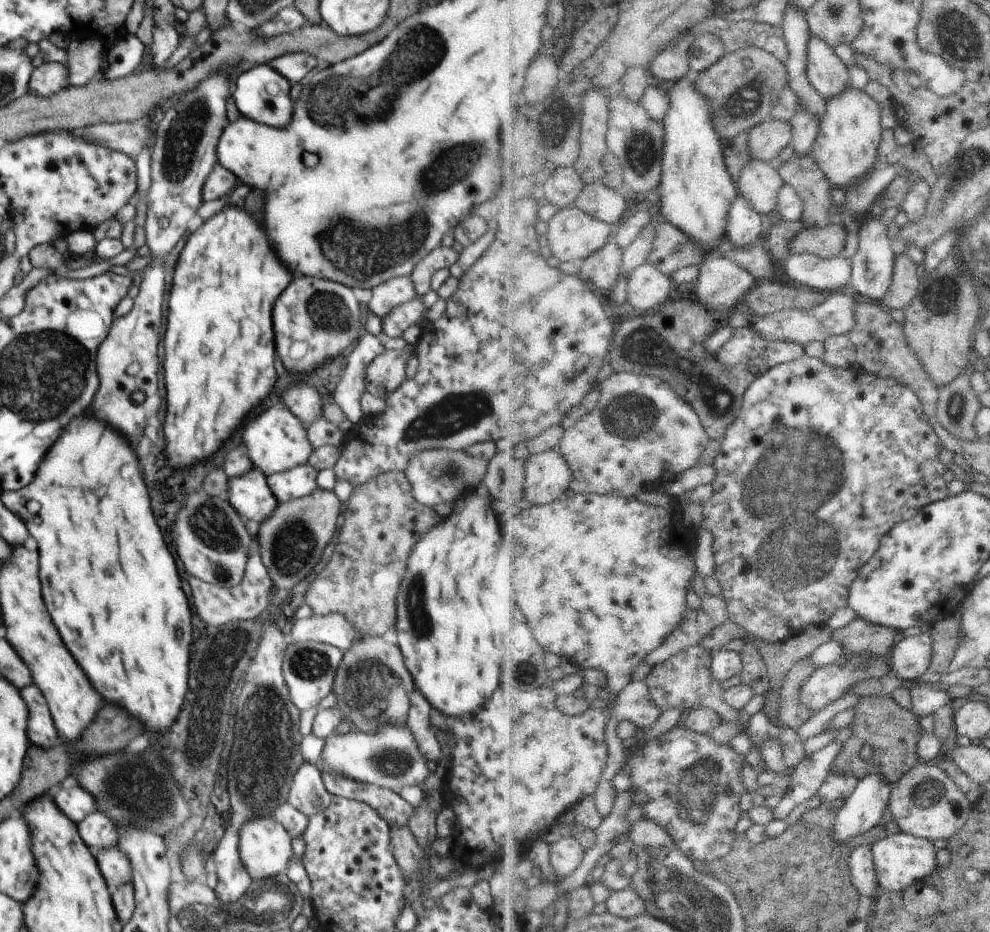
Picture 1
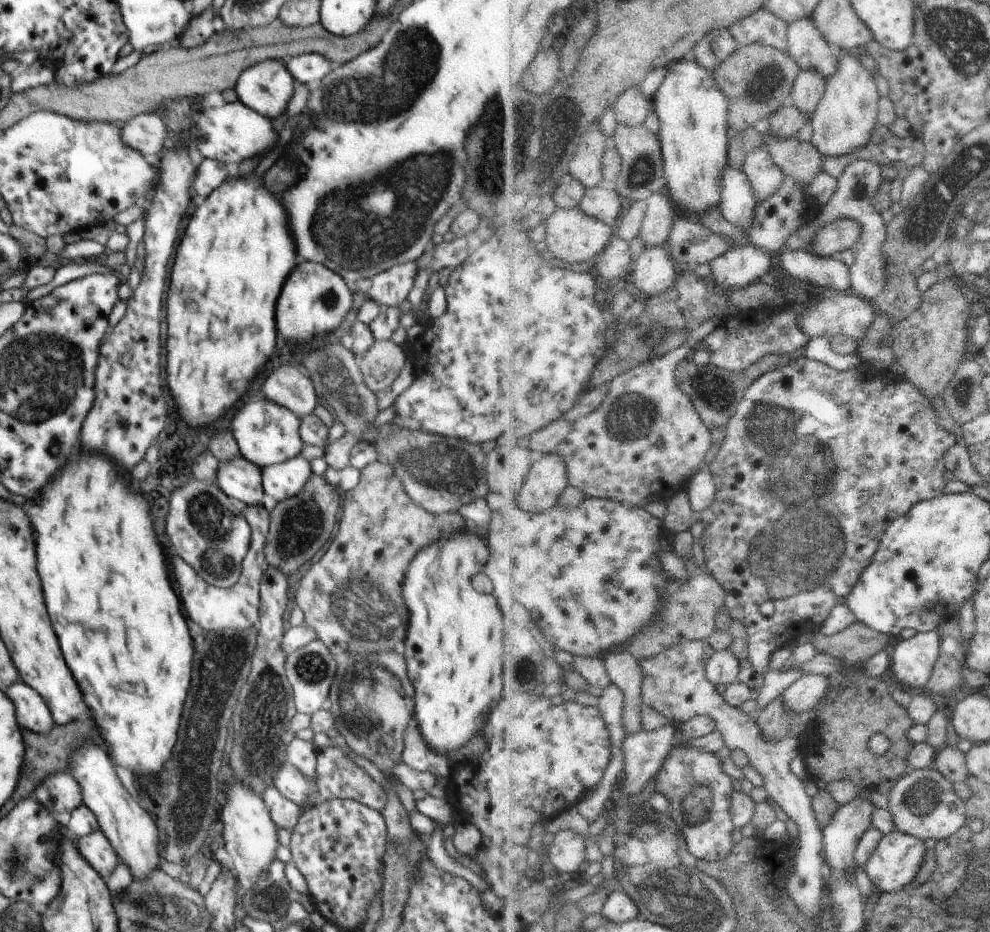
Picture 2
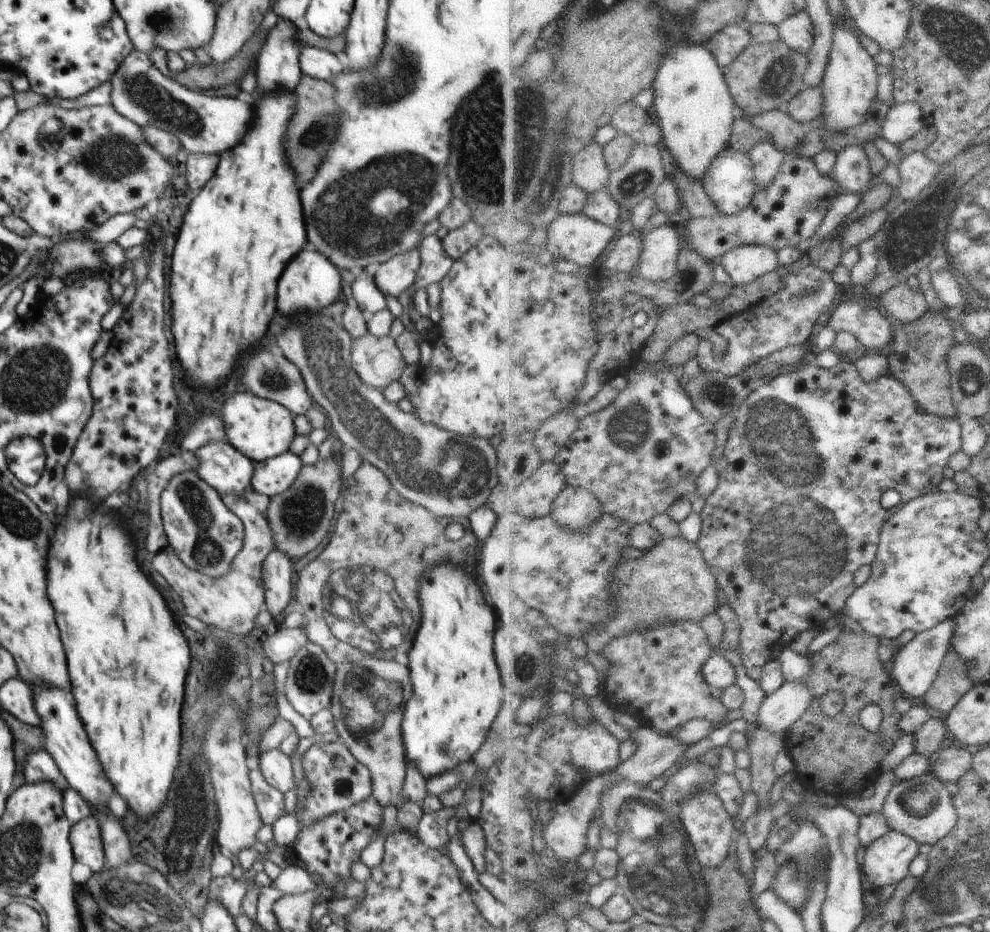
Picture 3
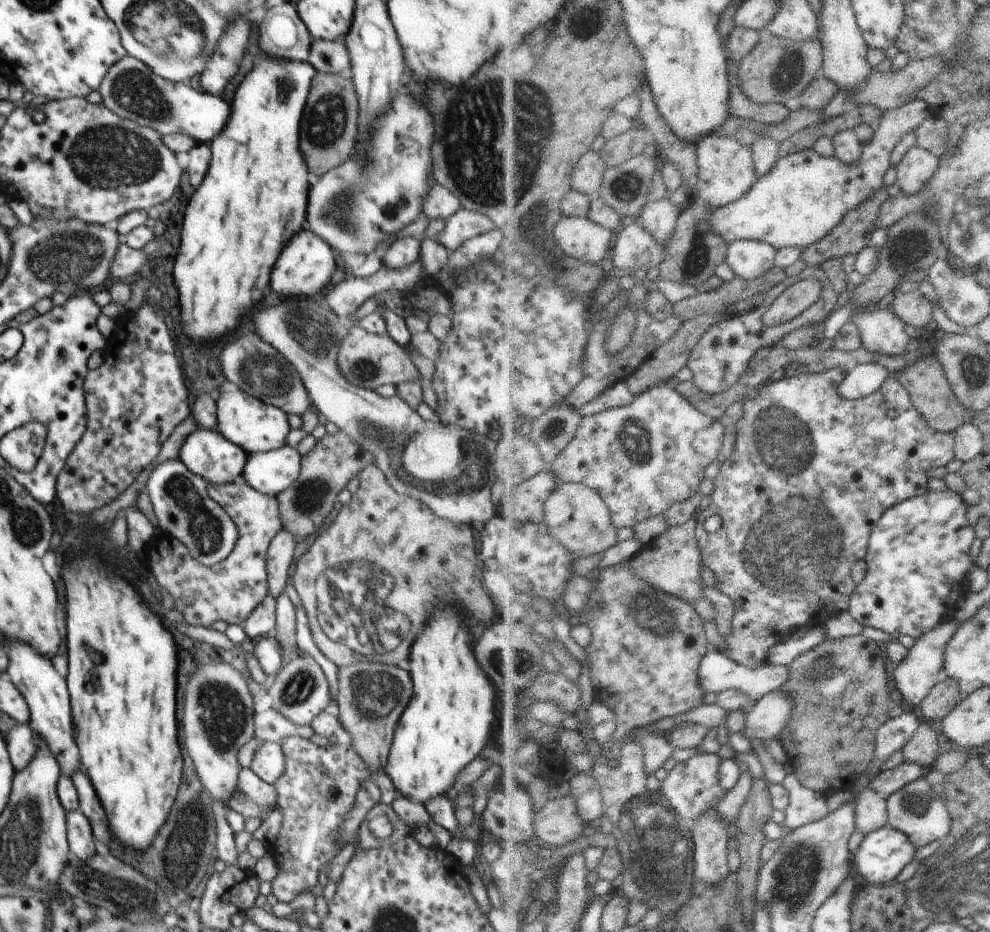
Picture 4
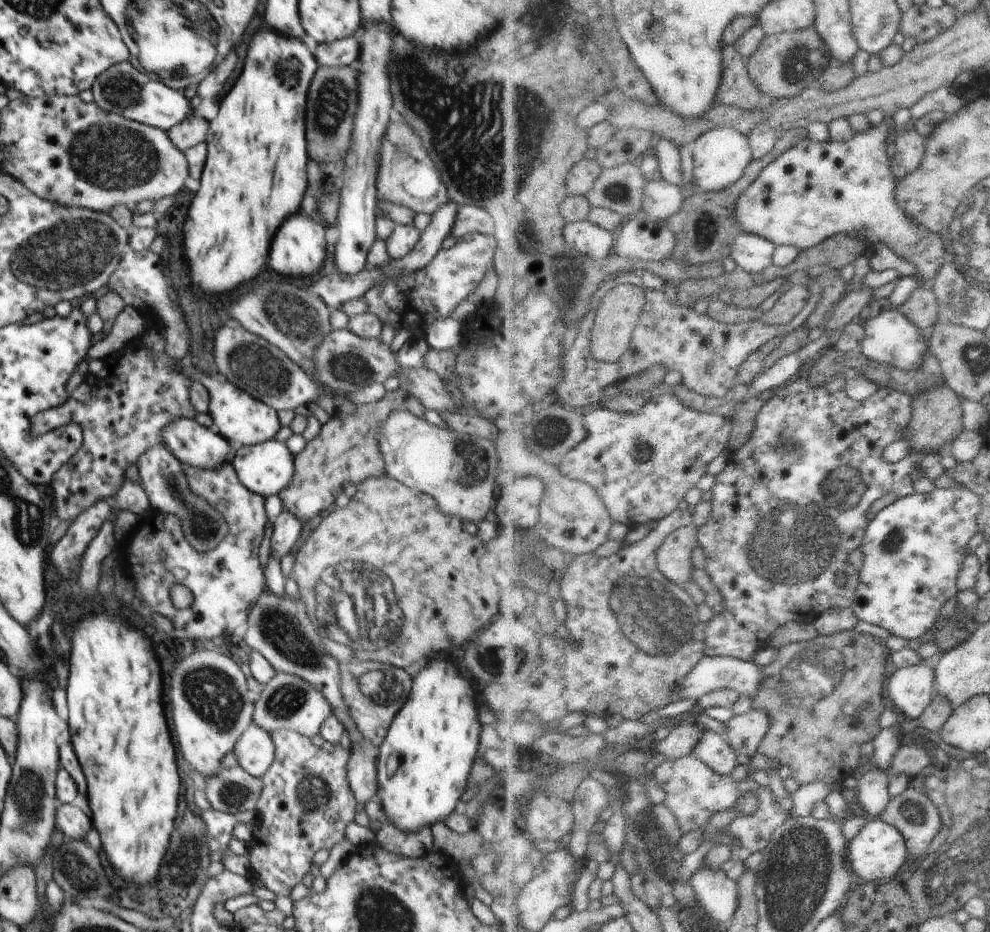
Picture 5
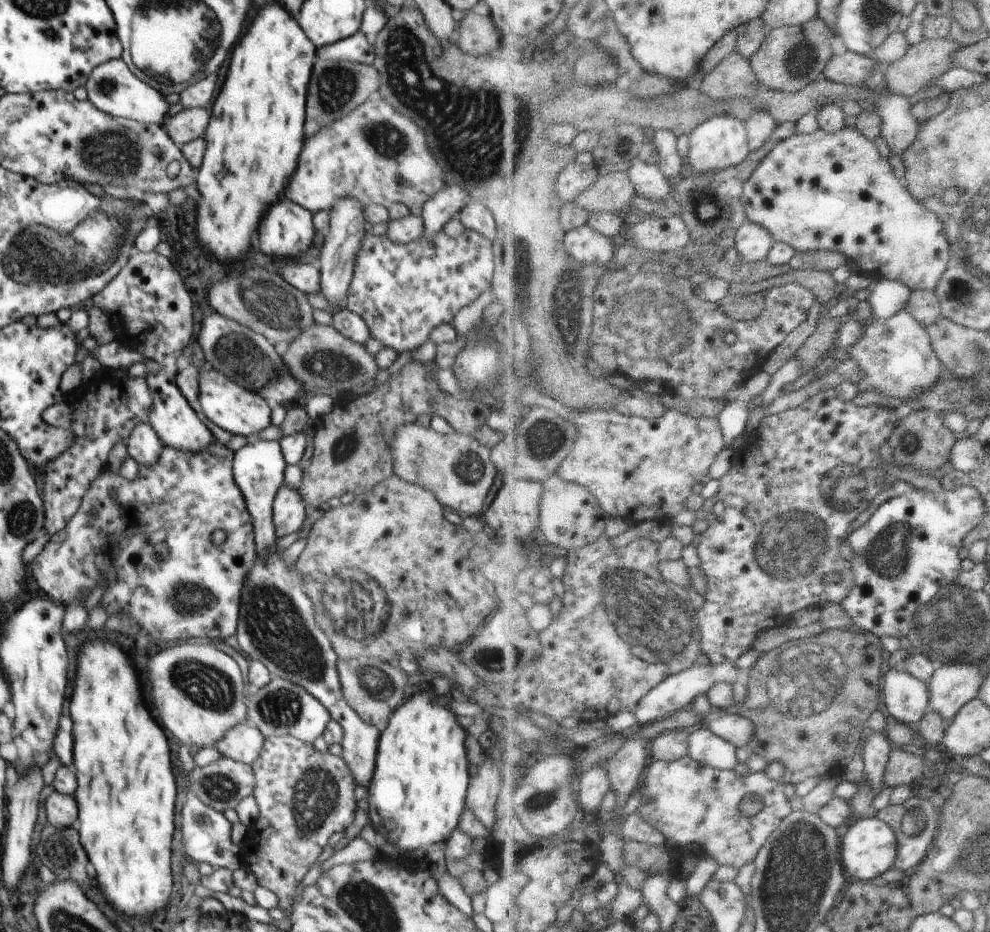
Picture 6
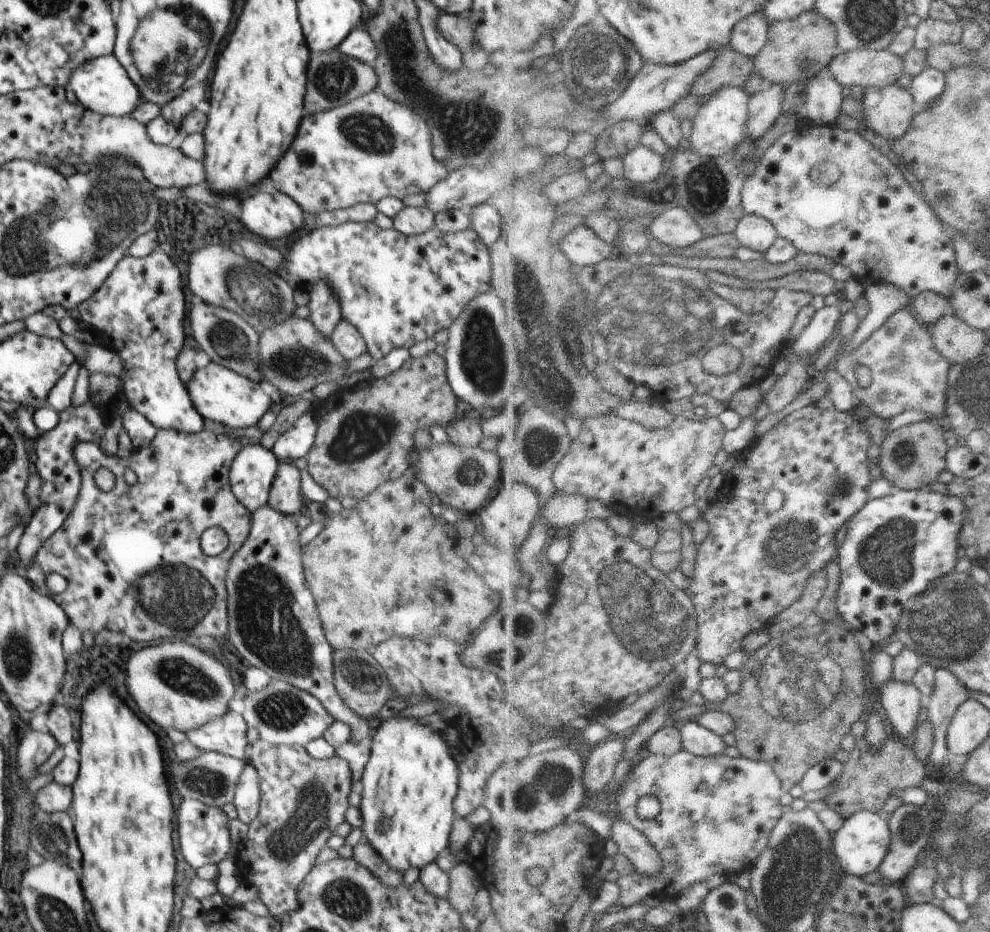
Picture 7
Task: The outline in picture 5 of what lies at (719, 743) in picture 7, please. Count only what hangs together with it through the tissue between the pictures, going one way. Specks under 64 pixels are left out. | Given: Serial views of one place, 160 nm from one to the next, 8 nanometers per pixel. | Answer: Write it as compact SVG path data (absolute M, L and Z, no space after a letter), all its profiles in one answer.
M708 731L702 736L702 741L694 754L713 770L725 776L732 776L739 765L739 753L731 746L726 735L713 731Z

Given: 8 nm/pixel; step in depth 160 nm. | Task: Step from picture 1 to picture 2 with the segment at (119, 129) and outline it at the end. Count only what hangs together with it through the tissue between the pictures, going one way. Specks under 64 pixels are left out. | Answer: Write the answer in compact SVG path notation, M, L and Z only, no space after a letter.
M159 112L139 114L131 118L130 121L120 124L122 142L126 146L140 152L145 159L155 161L159 158L158 156L164 152L166 139L168 139L170 135L170 133L166 131L166 122L165 118L163 118Z

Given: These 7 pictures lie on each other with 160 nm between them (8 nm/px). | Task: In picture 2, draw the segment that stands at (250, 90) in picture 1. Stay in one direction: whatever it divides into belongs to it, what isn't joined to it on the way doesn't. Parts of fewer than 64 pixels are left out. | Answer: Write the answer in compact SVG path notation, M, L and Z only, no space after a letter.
M261 61L242 72L234 90L241 103L267 119L284 114L296 85L283 61Z

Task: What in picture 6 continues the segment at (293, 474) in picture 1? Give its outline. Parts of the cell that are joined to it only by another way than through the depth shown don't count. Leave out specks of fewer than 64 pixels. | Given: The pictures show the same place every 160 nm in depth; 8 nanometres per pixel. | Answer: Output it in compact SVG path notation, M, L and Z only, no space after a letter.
M253 440L234 453L232 472L236 486L244 496L246 510L252 518L254 540L258 556L266 558L266 554L276 548L275 525L273 522L273 503L278 488L285 484L284 469L287 463L277 441Z

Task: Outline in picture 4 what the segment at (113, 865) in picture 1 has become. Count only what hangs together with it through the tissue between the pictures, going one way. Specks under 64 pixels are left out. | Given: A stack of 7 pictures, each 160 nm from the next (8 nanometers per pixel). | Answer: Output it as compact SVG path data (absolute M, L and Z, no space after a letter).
M80 810L66 811L66 832L71 855L86 860L97 854L90 822Z

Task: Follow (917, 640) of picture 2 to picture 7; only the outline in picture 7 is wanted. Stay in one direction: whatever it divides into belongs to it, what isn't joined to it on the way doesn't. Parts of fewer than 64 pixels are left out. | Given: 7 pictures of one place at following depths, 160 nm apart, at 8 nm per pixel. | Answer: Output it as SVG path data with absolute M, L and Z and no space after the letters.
M890 679L882 688L882 703L897 737L907 741L910 732L920 725L924 694L912 680Z

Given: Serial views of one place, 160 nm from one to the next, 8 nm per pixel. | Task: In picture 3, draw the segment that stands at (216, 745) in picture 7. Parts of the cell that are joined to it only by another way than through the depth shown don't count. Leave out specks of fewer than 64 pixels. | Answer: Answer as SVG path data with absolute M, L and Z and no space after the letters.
M282 750L264 752L259 756L259 761L259 771L270 786L276 788L282 795L294 788L292 762Z

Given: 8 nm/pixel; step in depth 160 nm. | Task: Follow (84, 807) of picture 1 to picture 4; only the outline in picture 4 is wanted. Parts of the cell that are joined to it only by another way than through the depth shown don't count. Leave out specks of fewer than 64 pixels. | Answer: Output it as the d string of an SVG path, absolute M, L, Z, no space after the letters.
M17 723L5 735L5 741L12 767L17 772L24 770L36 754L38 737L27 725Z

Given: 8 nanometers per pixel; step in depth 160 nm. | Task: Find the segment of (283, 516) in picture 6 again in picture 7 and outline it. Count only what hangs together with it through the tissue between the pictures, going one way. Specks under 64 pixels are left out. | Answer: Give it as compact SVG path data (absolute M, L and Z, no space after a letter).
M292 463L278 465L275 480L269 490L268 506L280 514L294 515L296 518L305 513L300 473Z

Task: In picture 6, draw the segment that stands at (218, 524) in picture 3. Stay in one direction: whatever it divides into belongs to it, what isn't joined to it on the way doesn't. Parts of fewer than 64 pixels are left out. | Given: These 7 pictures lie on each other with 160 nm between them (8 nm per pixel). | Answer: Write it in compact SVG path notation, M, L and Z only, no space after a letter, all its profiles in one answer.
M149 423L138 424L128 438L127 452L139 466L154 466L162 454L163 443Z

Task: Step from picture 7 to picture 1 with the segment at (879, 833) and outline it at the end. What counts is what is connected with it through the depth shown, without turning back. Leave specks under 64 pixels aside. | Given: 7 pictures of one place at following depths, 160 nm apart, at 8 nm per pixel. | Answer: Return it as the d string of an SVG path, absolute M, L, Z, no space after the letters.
M901 830L899 833L889 834L884 840L873 846L875 863L879 883L888 891L905 891L916 883L932 876L940 867L936 858L936 844L931 838L919 837Z

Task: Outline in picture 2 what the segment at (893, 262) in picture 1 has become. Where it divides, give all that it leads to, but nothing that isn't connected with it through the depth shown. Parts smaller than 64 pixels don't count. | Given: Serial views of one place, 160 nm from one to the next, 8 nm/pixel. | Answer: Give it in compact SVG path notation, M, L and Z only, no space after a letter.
M865 159L850 164L850 167L846 168L846 173L840 176L833 199L818 216L818 219L824 225L832 224L842 218L852 218L852 220L862 222L864 236L855 247L858 256L856 256L856 263L851 267L851 278L856 293L872 302L875 302L878 296L886 290L890 280L886 272L888 270L888 258L886 258L886 252L884 252L884 244L888 240L888 224L886 224L884 216L876 210L873 202L878 190L882 188L885 182L884 168L882 167L883 164Z

